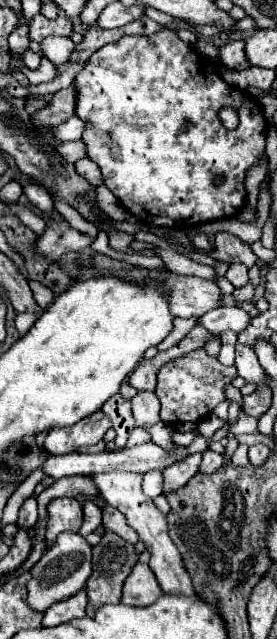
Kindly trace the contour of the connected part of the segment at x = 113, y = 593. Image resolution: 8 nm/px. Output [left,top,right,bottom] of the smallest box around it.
[85,530,139,616]

